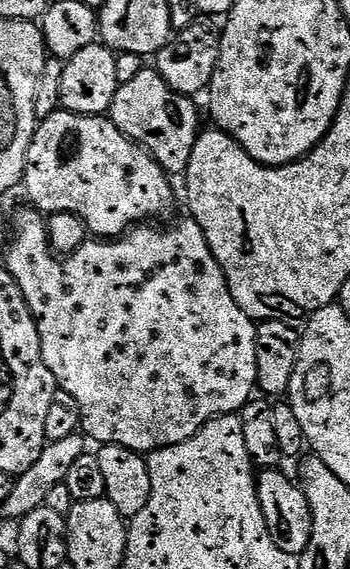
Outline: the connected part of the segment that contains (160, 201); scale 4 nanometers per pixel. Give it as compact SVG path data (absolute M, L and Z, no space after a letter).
M58 109L51 117L40 120L27 153L23 188L36 210L46 216L70 211L82 219L97 237L120 237L142 221L157 221L173 207L170 176L145 148L128 139L108 117L76 115Z

